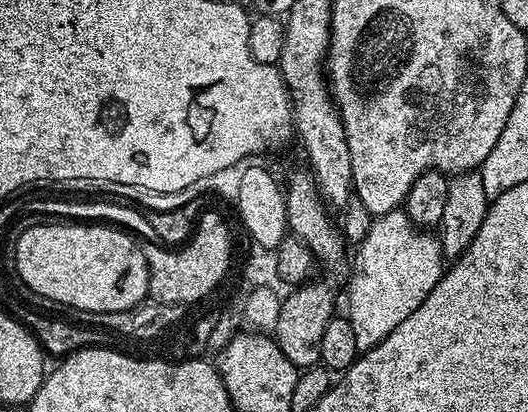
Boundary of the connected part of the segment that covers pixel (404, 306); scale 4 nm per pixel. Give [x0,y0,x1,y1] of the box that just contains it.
[347,208,447,352]

